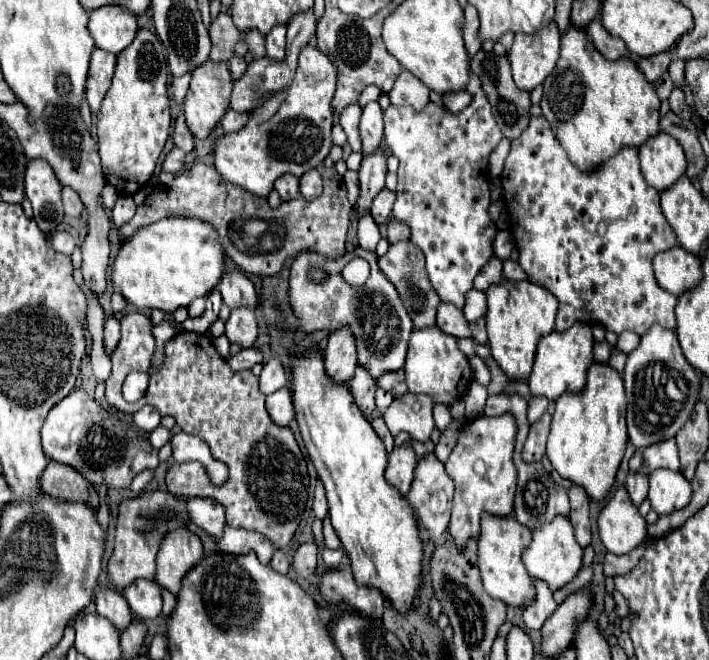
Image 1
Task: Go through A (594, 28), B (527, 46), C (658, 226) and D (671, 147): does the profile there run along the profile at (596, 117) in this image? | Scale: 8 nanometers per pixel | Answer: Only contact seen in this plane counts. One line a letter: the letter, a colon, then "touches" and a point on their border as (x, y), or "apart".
A: touches (600, 51)
B: touches (556, 61)
C: touches (568, 155)
D: touches (647, 138)

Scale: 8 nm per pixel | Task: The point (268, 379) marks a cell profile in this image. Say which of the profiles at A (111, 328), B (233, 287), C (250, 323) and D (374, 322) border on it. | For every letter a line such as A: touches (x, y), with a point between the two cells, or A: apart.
A: apart
B: apart
C: apart
D: apart

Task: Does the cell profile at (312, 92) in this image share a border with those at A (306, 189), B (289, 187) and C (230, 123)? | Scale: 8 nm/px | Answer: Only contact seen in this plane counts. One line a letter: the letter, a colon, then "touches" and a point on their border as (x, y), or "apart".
A: touches (309, 170)
B: touches (284, 174)
C: touches (240, 128)

